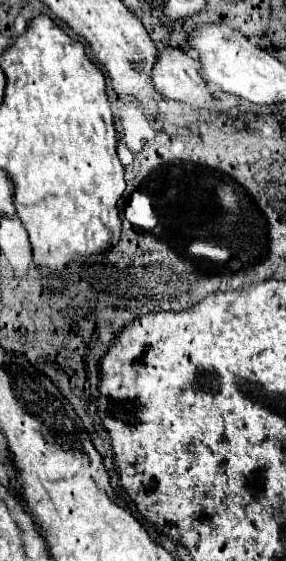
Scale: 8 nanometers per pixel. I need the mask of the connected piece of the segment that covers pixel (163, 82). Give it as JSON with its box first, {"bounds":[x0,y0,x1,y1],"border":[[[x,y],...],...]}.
{"bounds":[150,47,212,111],"border":[[[166,47],[156,55],[150,79],[160,95],[184,101],[192,105],[196,111],[208,111],[212,109],[212,93],[208,91],[208,85],[202,81],[198,67],[200,63],[192,59],[186,51]]]}

